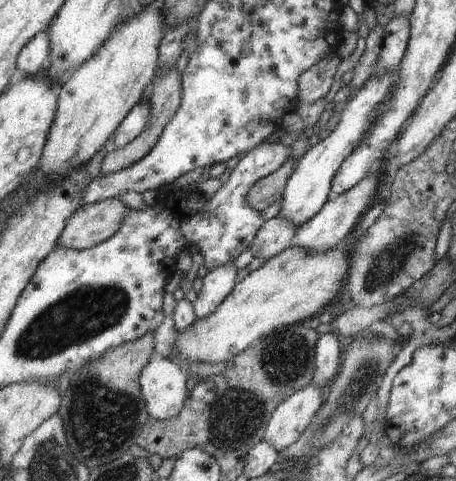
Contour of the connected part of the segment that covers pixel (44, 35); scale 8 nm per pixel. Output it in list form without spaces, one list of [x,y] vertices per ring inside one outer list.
[[[48,29],[39,32],[29,40],[28,44],[19,52],[16,59],[16,67],[25,71],[27,76],[43,74],[46,64],[49,64],[50,41]]]

